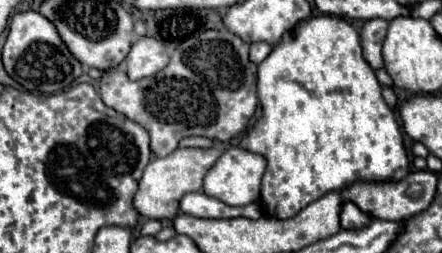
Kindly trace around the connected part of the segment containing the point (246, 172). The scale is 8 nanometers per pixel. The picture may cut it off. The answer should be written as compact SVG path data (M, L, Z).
M229 146L223 152L223 156L217 160L217 164L205 176L203 192L207 196L213 196L213 198L229 204L229 206L245 206L245 204L259 200L263 172L265 172L265 158L263 156L257 156L253 152L245 152L239 146Z

